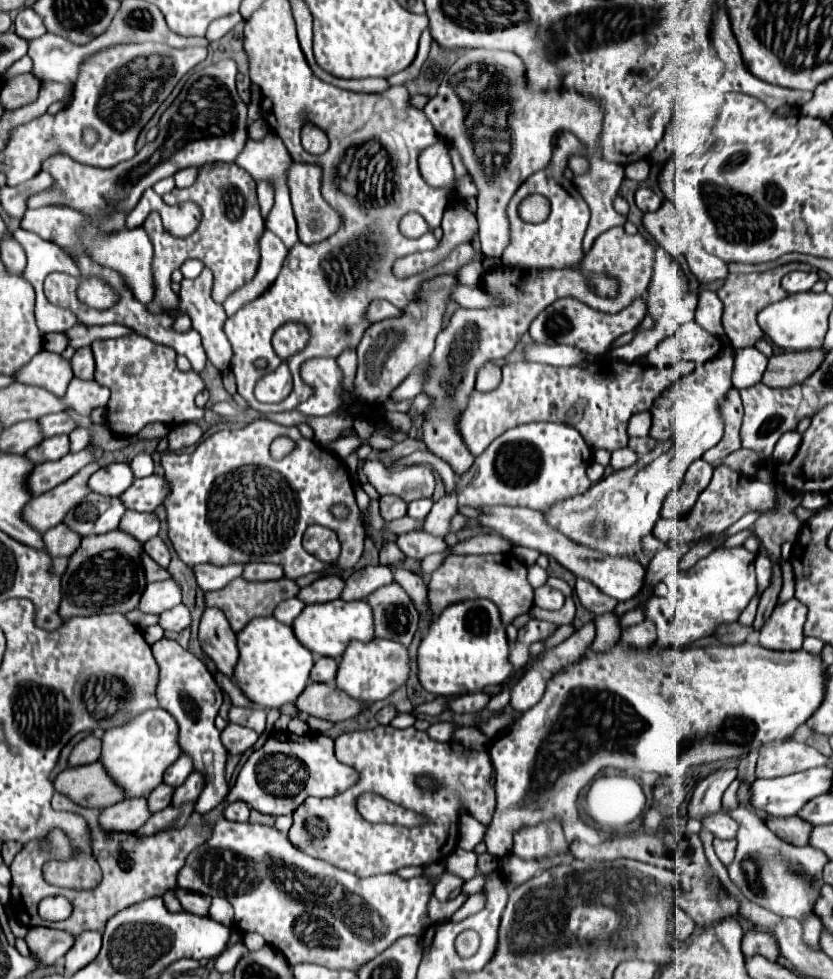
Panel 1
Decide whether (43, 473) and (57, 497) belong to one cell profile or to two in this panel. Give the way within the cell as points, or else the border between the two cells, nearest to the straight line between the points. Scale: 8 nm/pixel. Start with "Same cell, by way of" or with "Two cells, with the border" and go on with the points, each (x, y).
Two cells, with the border (33, 497), (44, 494), (44, 492), (48, 492), (48, 490), (63, 484), (88, 464), (95, 464)

